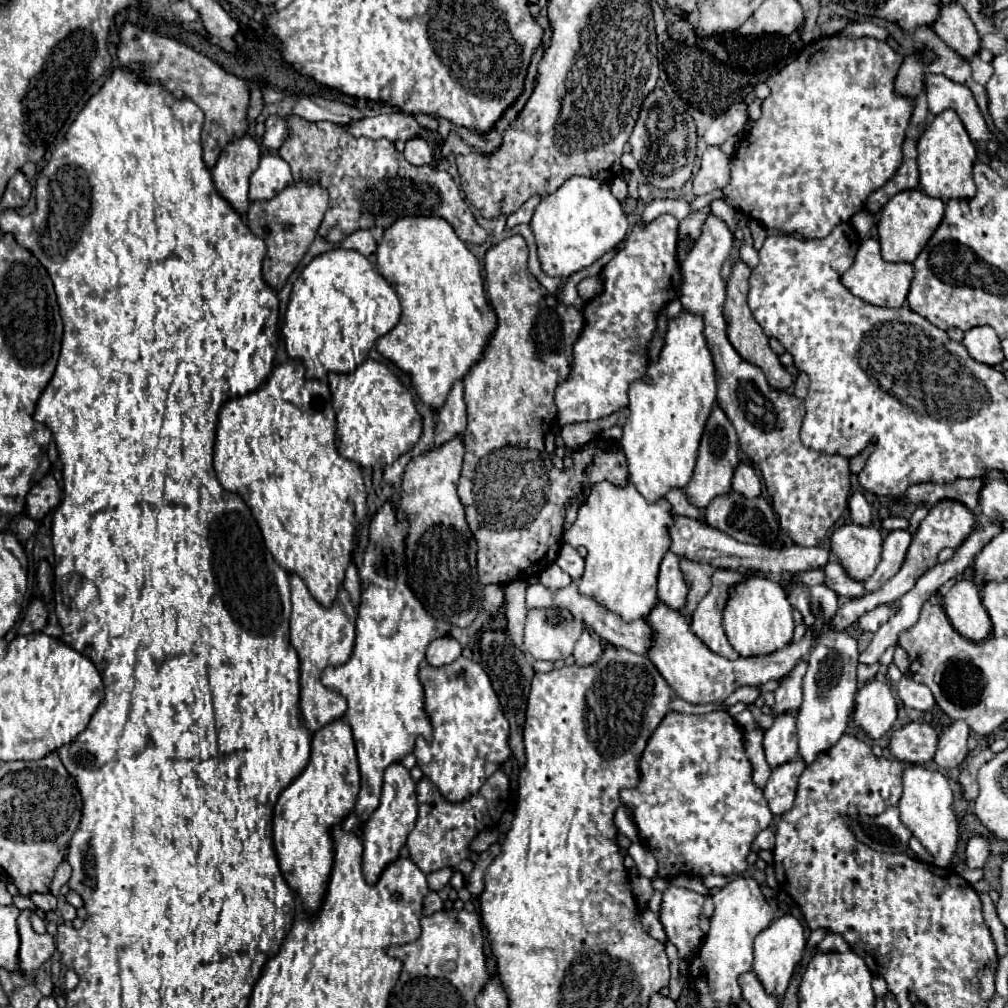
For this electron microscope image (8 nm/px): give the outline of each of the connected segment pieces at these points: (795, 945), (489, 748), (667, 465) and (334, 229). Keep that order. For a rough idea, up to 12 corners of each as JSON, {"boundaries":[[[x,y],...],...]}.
{"boundaries":[[[791,914],[755,938],[753,972],[783,998],[805,948]],[[423,664],[417,766],[459,802],[511,756],[489,676]],[[669,318],[621,448],[647,502],[685,488],[715,404],[705,322]],[[289,116],[279,156],[329,190],[319,228],[339,242],[395,218],[479,226],[447,172],[393,142]]]}

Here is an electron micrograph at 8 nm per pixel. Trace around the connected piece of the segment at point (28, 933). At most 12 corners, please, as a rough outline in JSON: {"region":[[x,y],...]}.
{"region":[[21,912],[21,972],[35,976],[55,952],[49,934],[31,928],[31,912]]}

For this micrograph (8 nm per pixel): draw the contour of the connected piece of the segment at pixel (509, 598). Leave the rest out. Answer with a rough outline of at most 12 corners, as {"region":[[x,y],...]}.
{"region":[[507,584],[507,634],[515,646],[523,644],[527,618],[527,584]]}

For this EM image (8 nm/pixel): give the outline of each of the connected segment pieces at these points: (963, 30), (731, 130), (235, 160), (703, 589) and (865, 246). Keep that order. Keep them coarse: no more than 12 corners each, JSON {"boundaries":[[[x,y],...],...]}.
{"boundaries":[[[959,2],[939,4],[931,30],[963,58],[979,50]],[[733,104],[705,132],[707,146],[721,146],[743,130],[747,106]],[[245,134],[213,166],[219,194],[245,216],[259,144]],[[681,558],[681,572],[689,586],[683,614],[691,614],[711,590],[713,566],[693,566]],[[865,238],[843,274],[853,296],[901,308],[913,266],[885,262],[879,240]]]}

